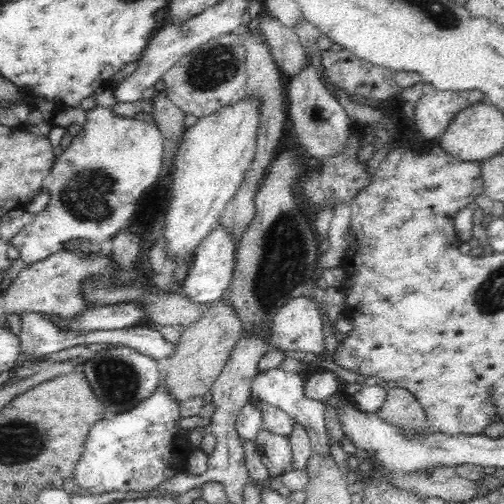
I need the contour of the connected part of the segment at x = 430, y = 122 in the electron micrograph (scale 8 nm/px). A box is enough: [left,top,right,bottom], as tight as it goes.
[411,83,484,140]

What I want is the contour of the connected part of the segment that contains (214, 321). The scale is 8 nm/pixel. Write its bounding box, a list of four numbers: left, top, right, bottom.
[165,299,241,403]

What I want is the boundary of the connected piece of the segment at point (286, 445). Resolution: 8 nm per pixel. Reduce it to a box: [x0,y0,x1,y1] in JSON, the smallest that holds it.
[255,430,294,476]

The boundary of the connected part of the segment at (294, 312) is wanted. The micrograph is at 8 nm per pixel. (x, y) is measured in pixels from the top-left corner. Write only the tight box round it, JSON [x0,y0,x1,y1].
[272,298,326,358]

